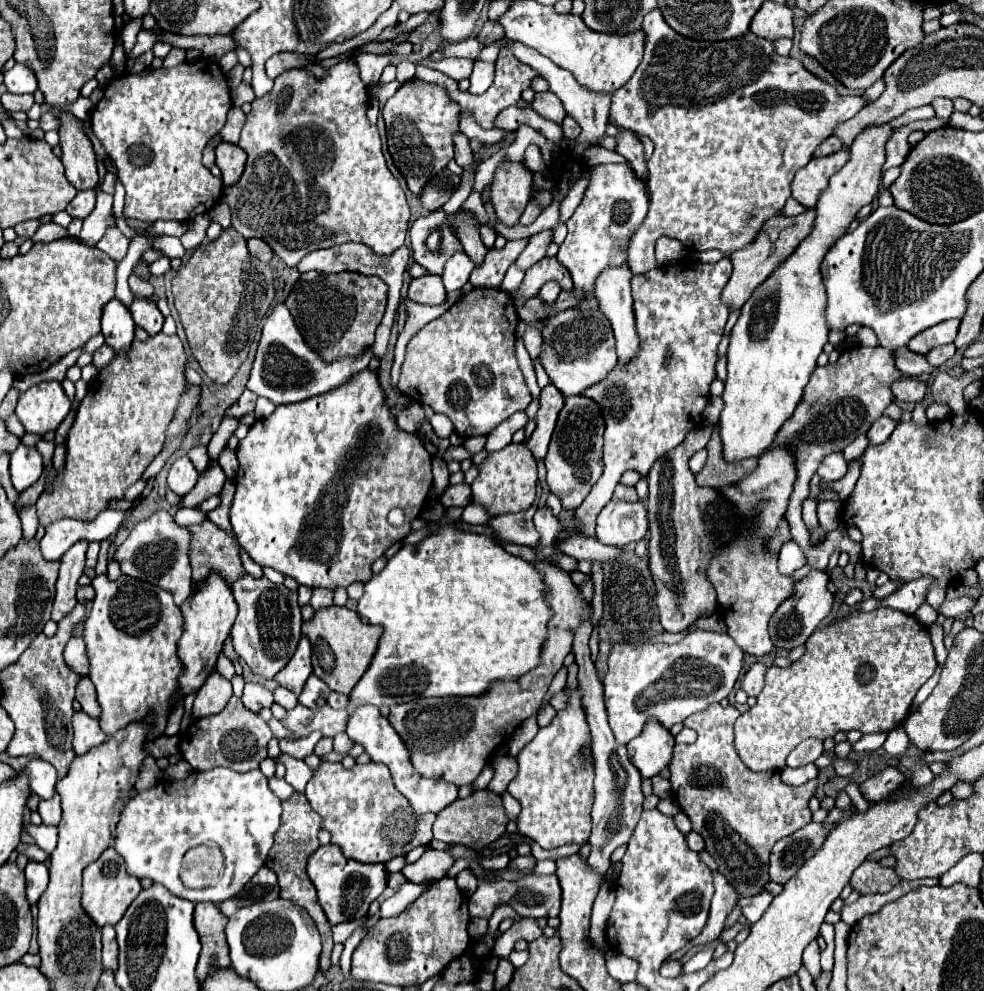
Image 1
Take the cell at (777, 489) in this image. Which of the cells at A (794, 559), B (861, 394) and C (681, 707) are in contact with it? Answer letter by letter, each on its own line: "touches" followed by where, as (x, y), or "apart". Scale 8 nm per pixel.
A: touches (778, 569)
B: touches (793, 467)
C: touches (735, 642)

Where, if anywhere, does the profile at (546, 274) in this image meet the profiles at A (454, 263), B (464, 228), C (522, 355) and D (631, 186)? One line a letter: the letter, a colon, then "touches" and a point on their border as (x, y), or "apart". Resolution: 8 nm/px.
A: apart
B: apart
C: apart
D: touches (566, 270)

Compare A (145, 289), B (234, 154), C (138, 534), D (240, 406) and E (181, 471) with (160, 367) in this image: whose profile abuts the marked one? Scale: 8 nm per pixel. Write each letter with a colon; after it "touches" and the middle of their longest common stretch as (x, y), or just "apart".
A: apart
B: apart
C: apart
D: apart
E: apart

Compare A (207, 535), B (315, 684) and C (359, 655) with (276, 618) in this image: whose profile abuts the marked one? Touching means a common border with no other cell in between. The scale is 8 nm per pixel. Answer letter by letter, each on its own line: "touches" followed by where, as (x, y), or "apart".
A: touches (238, 577)
B: apart
C: touches (300, 628)

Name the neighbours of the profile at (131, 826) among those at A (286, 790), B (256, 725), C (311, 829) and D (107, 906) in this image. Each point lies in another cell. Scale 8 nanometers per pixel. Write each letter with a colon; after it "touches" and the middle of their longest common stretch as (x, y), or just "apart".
A: touches (273, 790)
B: touches (228, 768)
C: touches (275, 832)
D: touches (125, 864)

